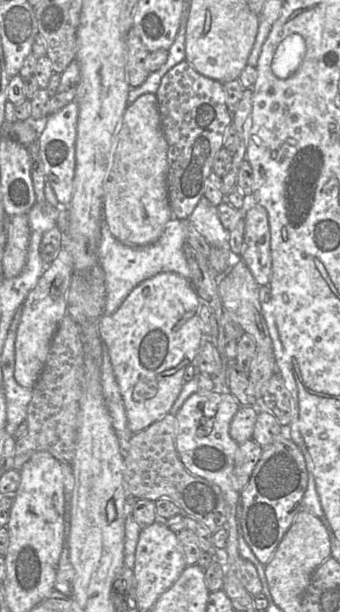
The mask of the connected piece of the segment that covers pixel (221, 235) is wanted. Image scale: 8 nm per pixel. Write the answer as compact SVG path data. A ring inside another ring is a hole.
M201 198L188 220L211 246L229 249L229 230L222 225L217 207L207 198Z

